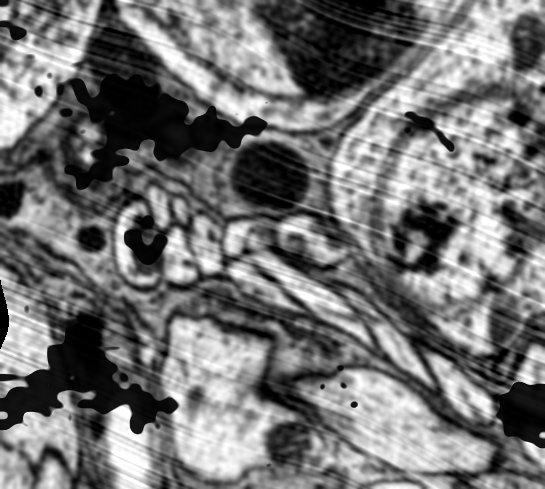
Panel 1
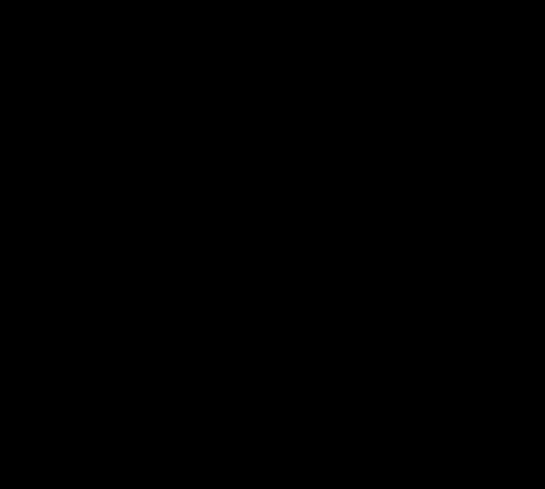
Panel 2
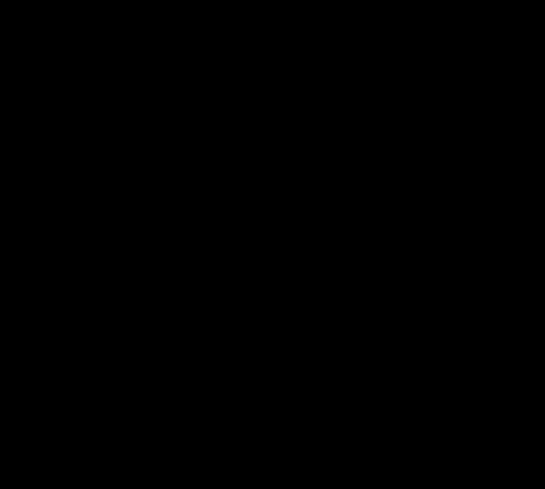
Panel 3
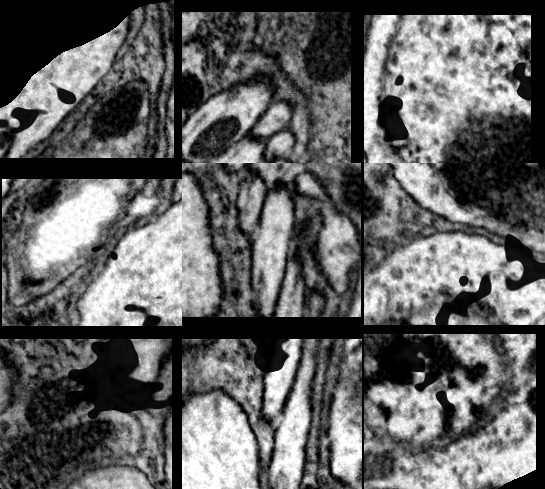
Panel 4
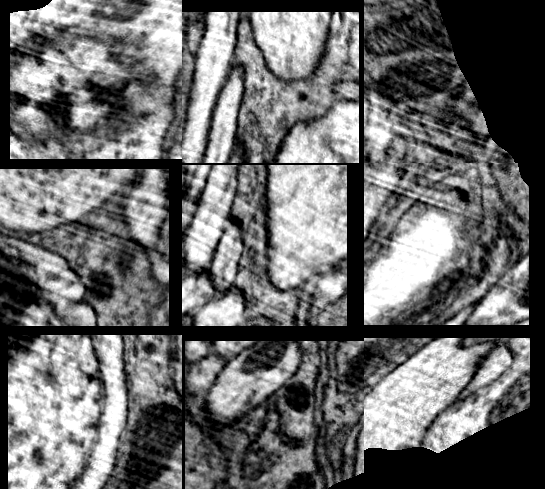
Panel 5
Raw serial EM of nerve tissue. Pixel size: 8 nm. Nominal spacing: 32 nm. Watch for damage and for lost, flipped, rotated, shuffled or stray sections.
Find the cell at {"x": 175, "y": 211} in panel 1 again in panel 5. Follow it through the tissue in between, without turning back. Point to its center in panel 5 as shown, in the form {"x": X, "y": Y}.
{"x": 196, "y": 348}

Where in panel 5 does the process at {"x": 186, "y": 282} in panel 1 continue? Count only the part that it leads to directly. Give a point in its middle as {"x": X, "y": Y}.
{"x": 226, "y": 313}

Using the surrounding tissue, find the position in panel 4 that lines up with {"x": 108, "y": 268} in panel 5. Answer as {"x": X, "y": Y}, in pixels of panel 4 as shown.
{"x": 374, "y": 195}

